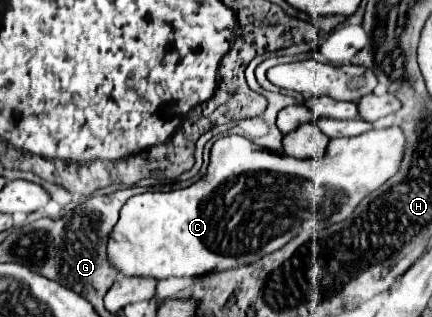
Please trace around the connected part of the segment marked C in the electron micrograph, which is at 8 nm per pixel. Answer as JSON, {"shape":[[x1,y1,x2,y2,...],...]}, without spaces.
{"shape":[[317,118,315,122,325,132,325,136,333,138,327,146,327,154,319,160,297,160,285,154,269,152,253,144,245,136,227,134,213,144,209,170,195,184,183,190,145,192,129,198,127,204,121,208,117,224,113,226,113,236,109,236,109,264,113,264,113,268,117,268,117,272,121,272,123,276,141,276,155,280,163,280,169,276,199,278,209,272,225,272,261,260,261,256,283,248,293,236,299,234,299,228,303,228,305,224,327,228,351,216,357,204,365,196,369,196,369,192,381,188,385,180,393,178,393,174,399,172,401,156,405,154,405,134,397,126,371,130,373,124,361,118]]}

